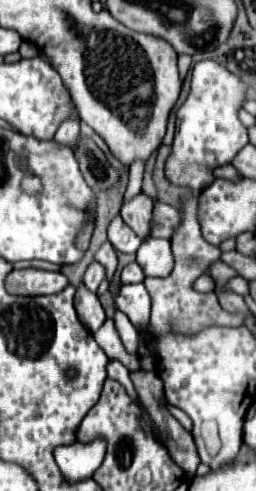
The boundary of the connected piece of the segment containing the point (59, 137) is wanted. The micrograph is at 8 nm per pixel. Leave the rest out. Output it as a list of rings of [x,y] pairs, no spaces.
[[[74,112],[72,116],[68,116],[68,118],[60,124],[54,140],[56,140],[58,144],[74,146],[74,142],[78,140],[78,136],[80,136],[80,118],[78,118],[78,114]]]

